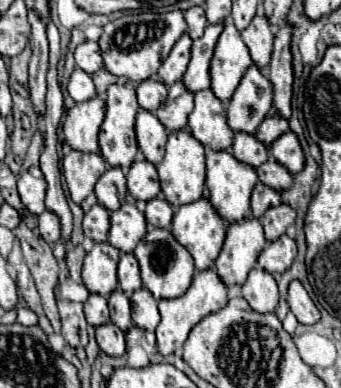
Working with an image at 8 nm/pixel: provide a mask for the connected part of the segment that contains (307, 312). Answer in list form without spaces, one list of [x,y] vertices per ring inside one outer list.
[[[292,280],[288,286],[288,306],[296,314],[300,324],[314,324],[320,320],[320,312],[300,284],[300,280]]]

